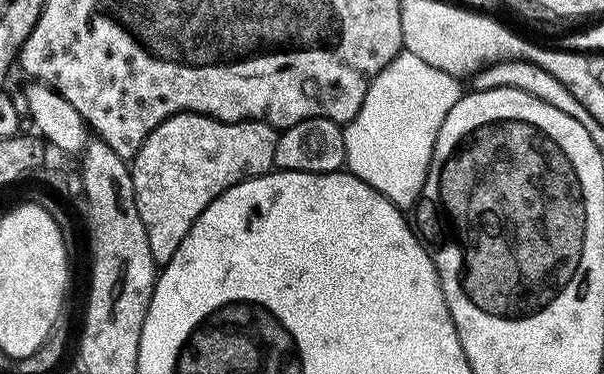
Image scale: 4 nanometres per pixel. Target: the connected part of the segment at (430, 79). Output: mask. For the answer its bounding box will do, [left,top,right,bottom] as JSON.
[344,53,463,211]

